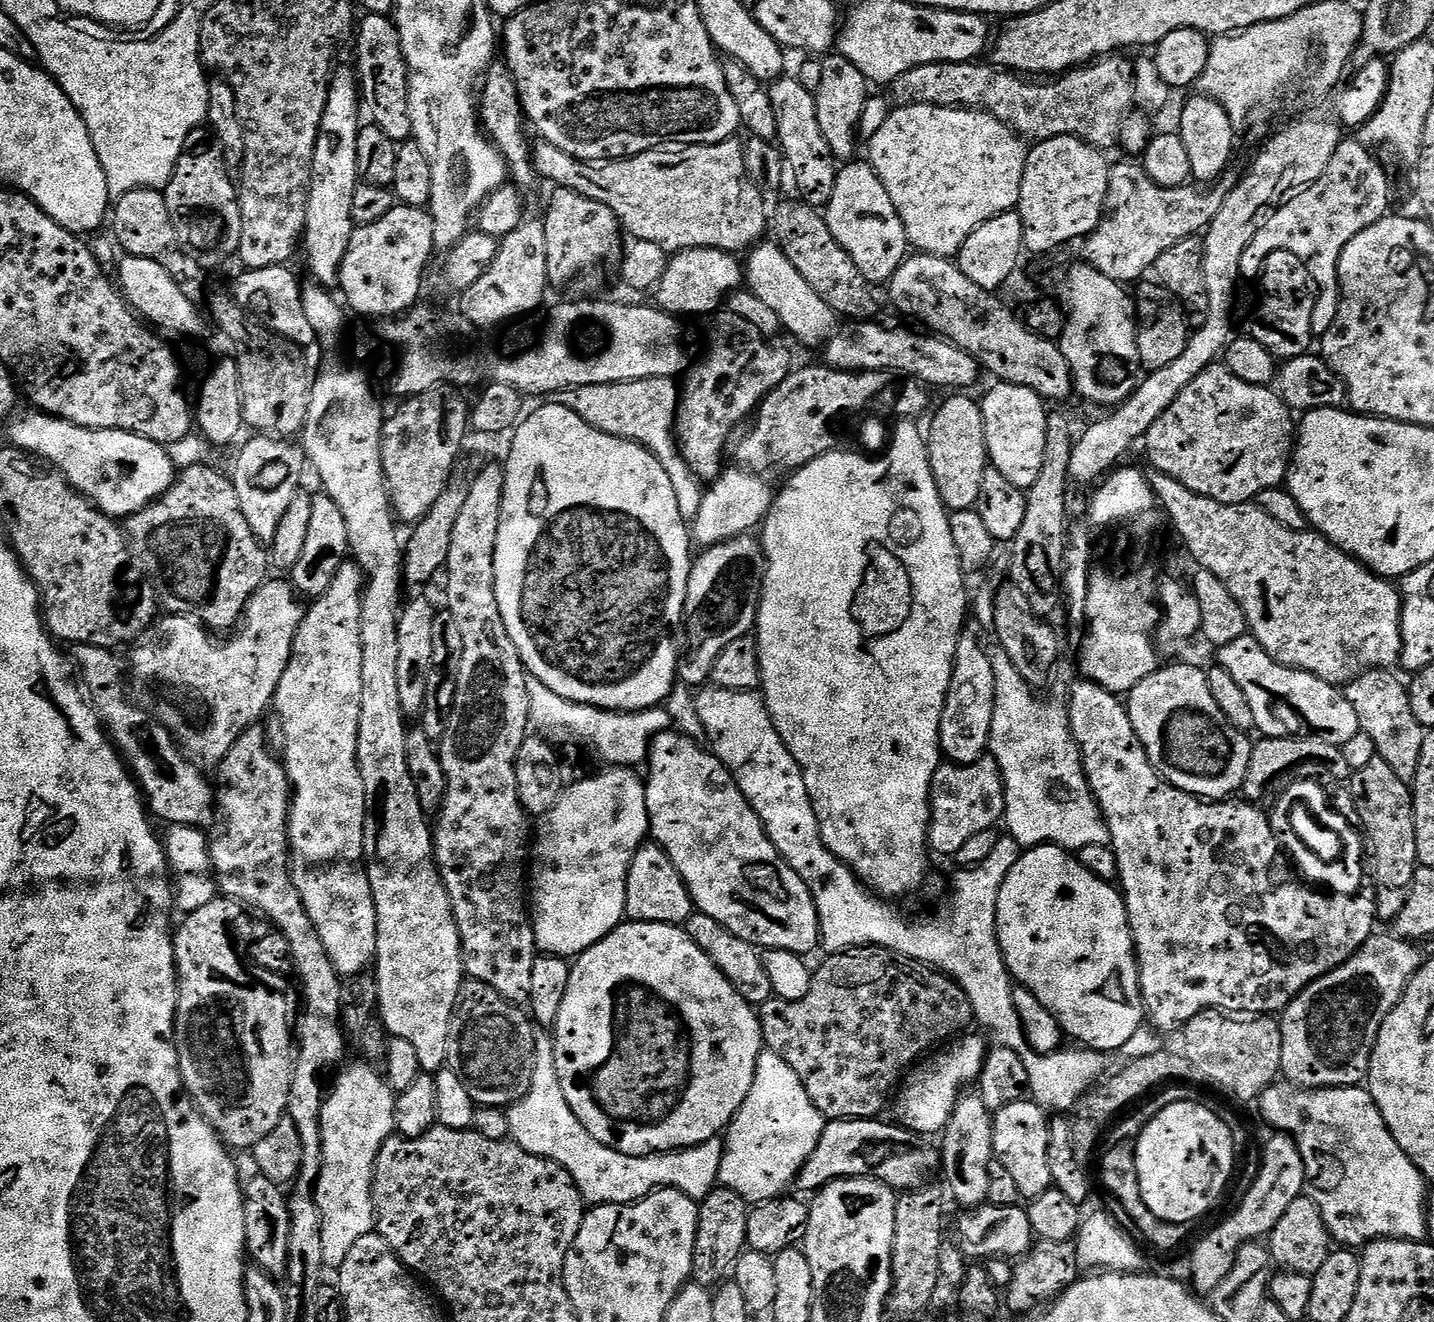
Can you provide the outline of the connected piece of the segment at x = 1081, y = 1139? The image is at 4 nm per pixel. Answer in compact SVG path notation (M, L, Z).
M1165 1050L1158 1054L1146 1054L1146 1058L1127 1061L1121 1072L1113 1071L1111 1075L1100 1081L1095 1088L1091 1088L1085 1096L1076 1103L1070 1113L1072 1137L1074 1138L1074 1155L1082 1165L1089 1163L1092 1151L1104 1132L1104 1127L1119 1114L1123 1108L1131 1106L1135 1100L1140 1100L1151 1088L1164 1084L1167 1080L1200 1080L1194 1062L1190 1062L1179 1051Z

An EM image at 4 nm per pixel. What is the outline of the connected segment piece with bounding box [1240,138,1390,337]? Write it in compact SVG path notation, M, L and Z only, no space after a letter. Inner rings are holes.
M1341 139L1338 150L1334 150L1334 158L1330 158L1326 170L1322 170L1322 178L1283 201L1269 215L1273 216L1257 227L1254 238L1250 238L1250 246L1246 246L1242 253L1240 275L1249 282L1259 277L1266 258L1278 250L1286 250L1302 258L1318 293L1312 315L1312 331L1317 337L1324 336L1326 330L1330 330L1340 309L1338 262L1342 258L1342 250L1346 250L1346 246L1350 246L1350 242L1354 242L1362 230L1374 226L1374 222L1390 212L1388 176L1372 156L1375 156L1373 149L1360 143L1359 139Z

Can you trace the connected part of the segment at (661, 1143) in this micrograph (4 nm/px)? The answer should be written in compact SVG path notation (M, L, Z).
M624 922L606 938L575 957L554 1032L556 1036L554 1035L552 1053L565 1102L570 1110L574 1110L578 1122L586 1126L595 1140L627 1156L654 1156L658 1152L693 1148L696 1144L717 1139L736 1117L736 1111L746 1102L762 1051L757 1009L740 997L738 990L734 990L734 986L718 970L718 966L714 966L714 962L706 958L704 951L690 939L687 931L674 924Z

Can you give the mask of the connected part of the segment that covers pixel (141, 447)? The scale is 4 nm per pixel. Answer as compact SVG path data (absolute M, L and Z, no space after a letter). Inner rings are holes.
M32 410L29 416L18 416L7 425L8 436L12 439L9 441L61 472L69 484L91 500L105 516L127 518L138 514L166 494L176 481L178 467L168 453L171 451L150 438L113 428L83 428L39 410Z

